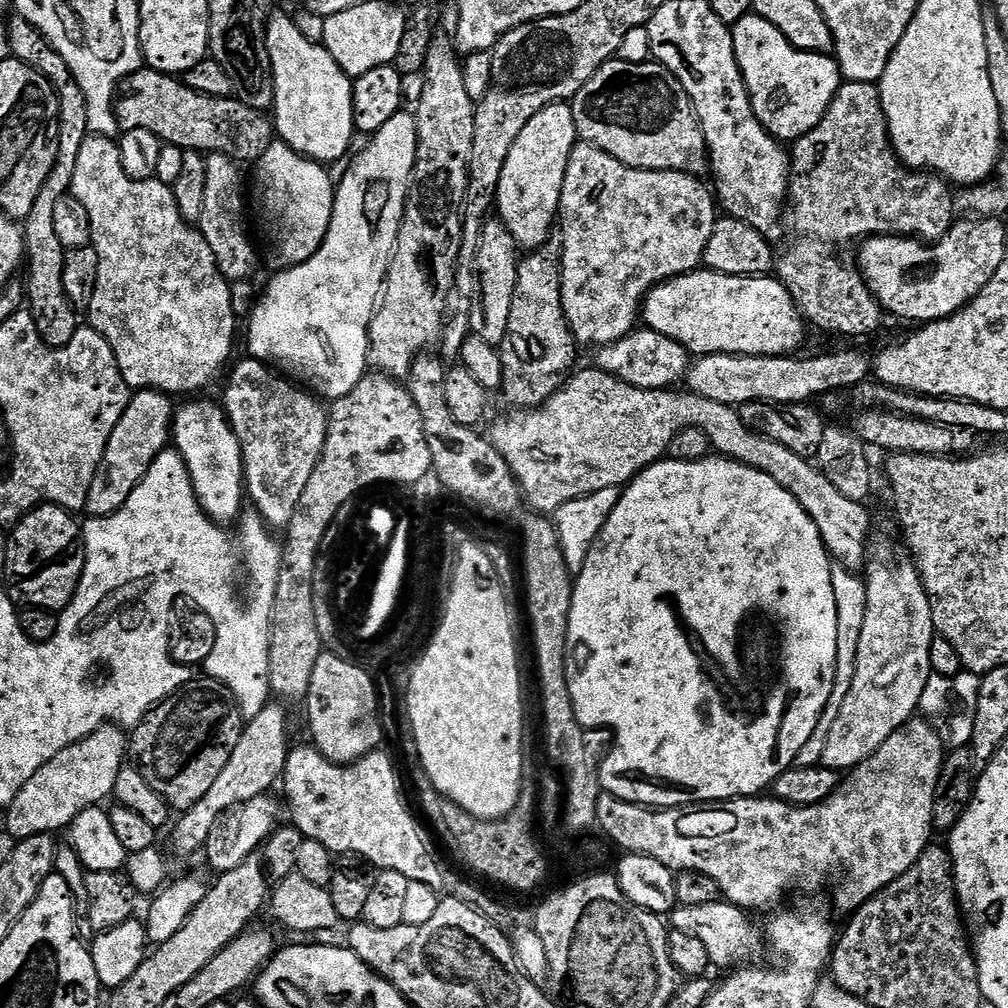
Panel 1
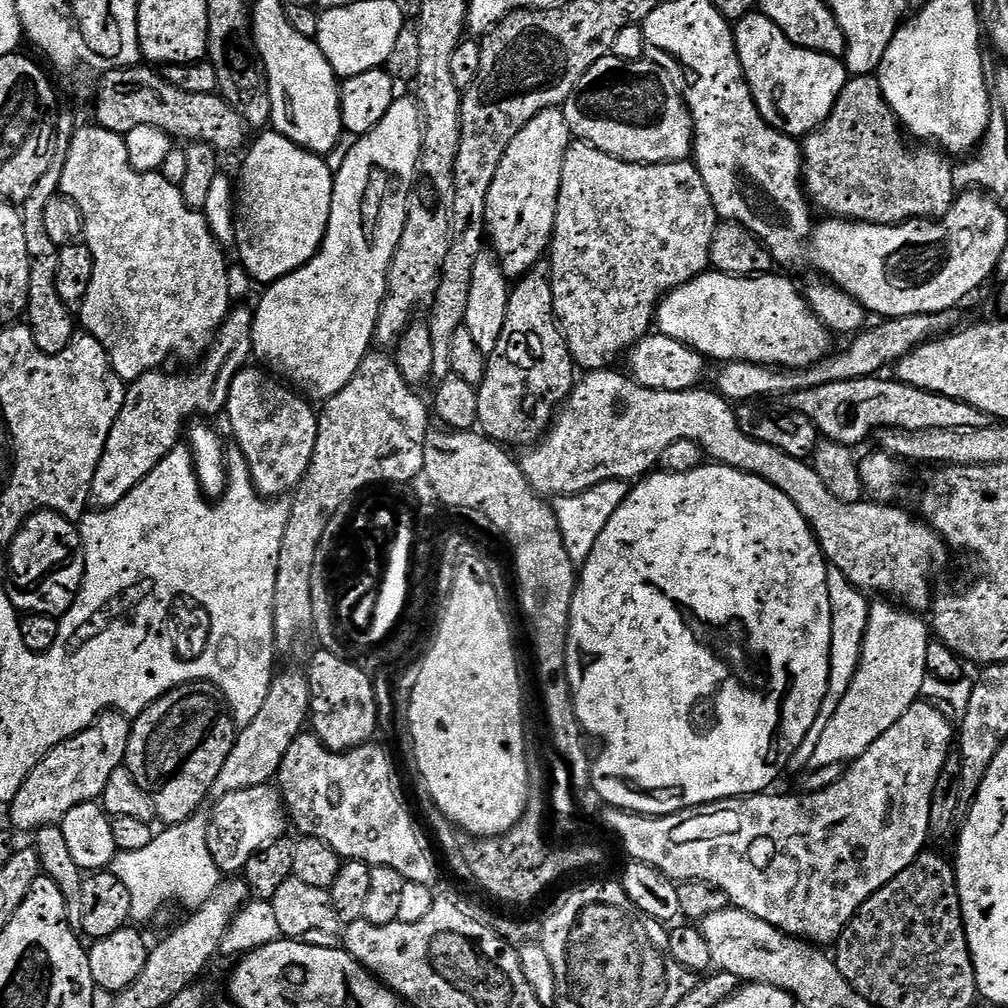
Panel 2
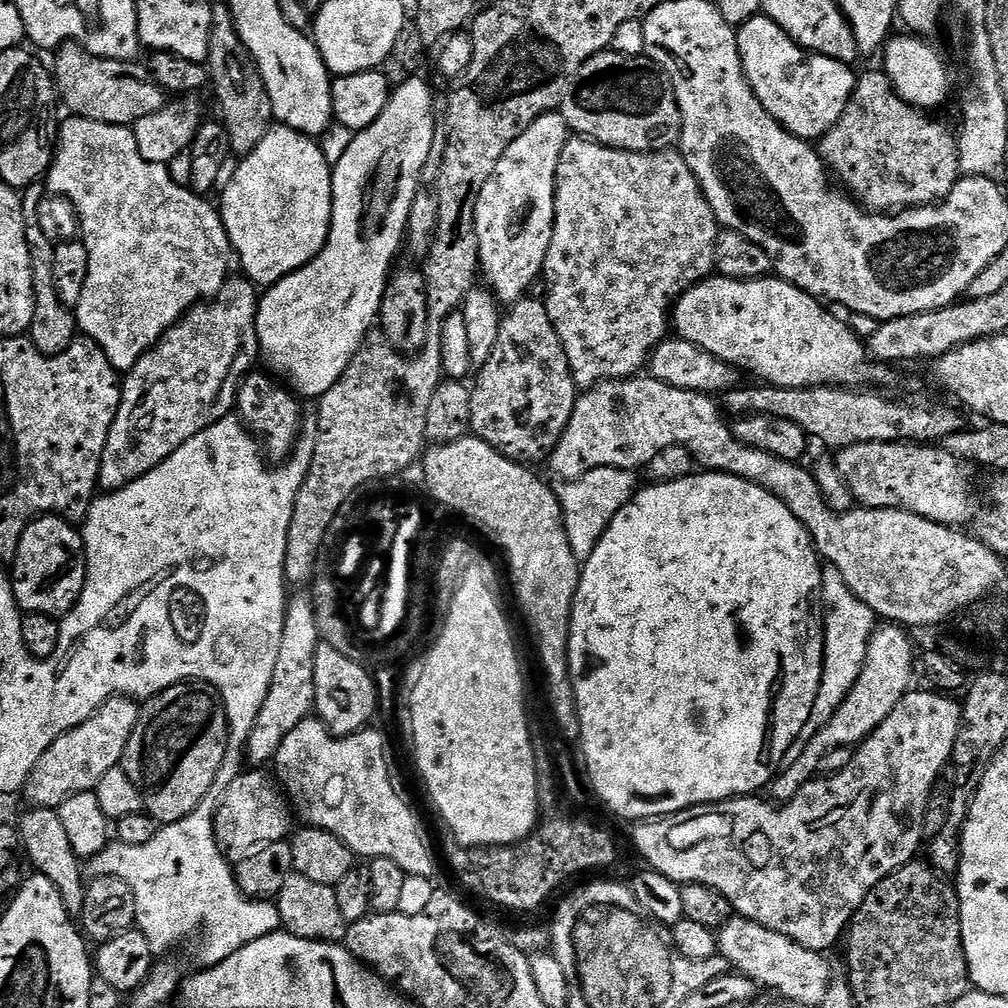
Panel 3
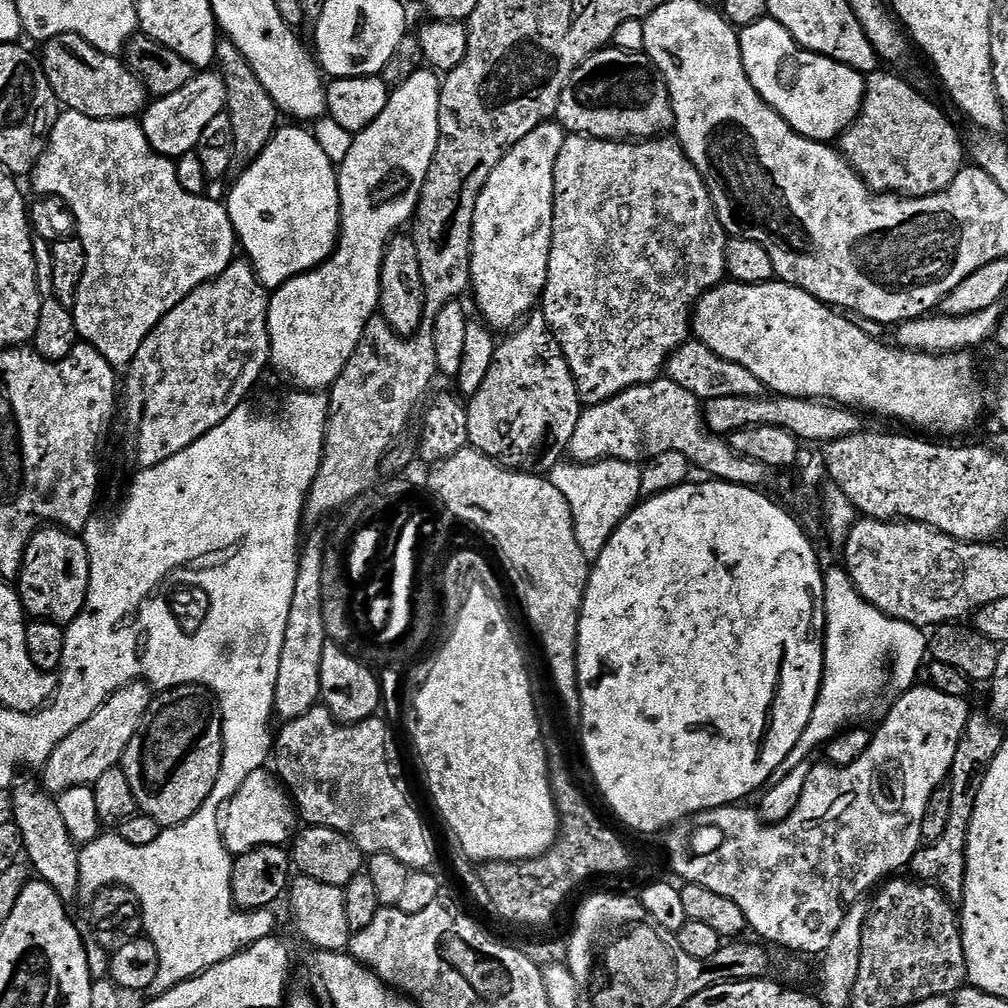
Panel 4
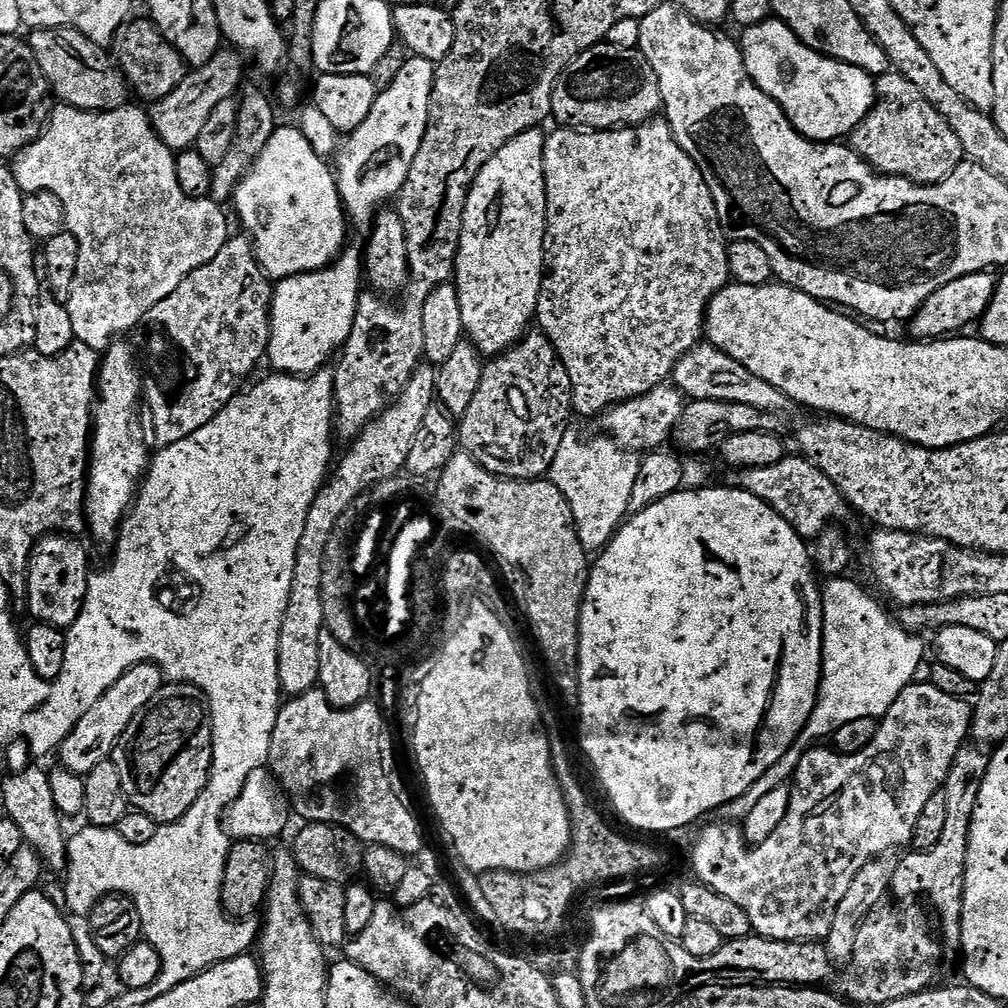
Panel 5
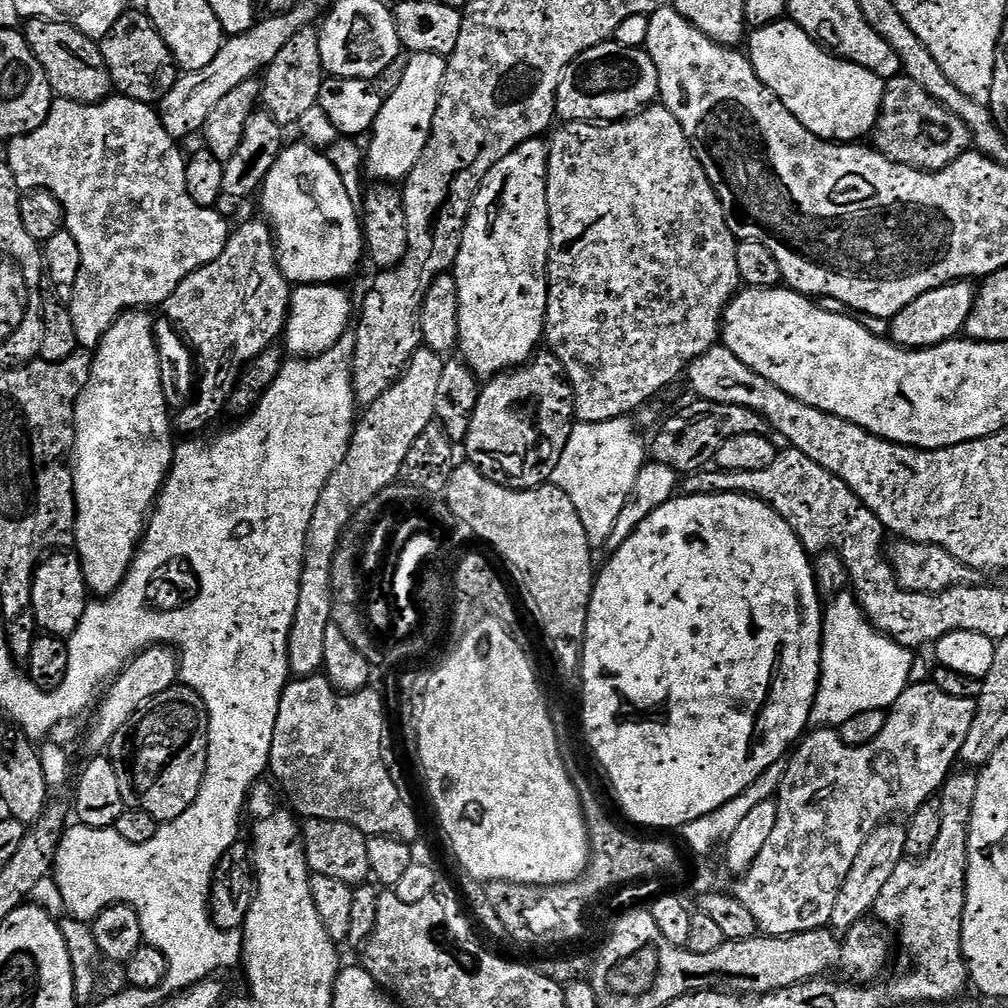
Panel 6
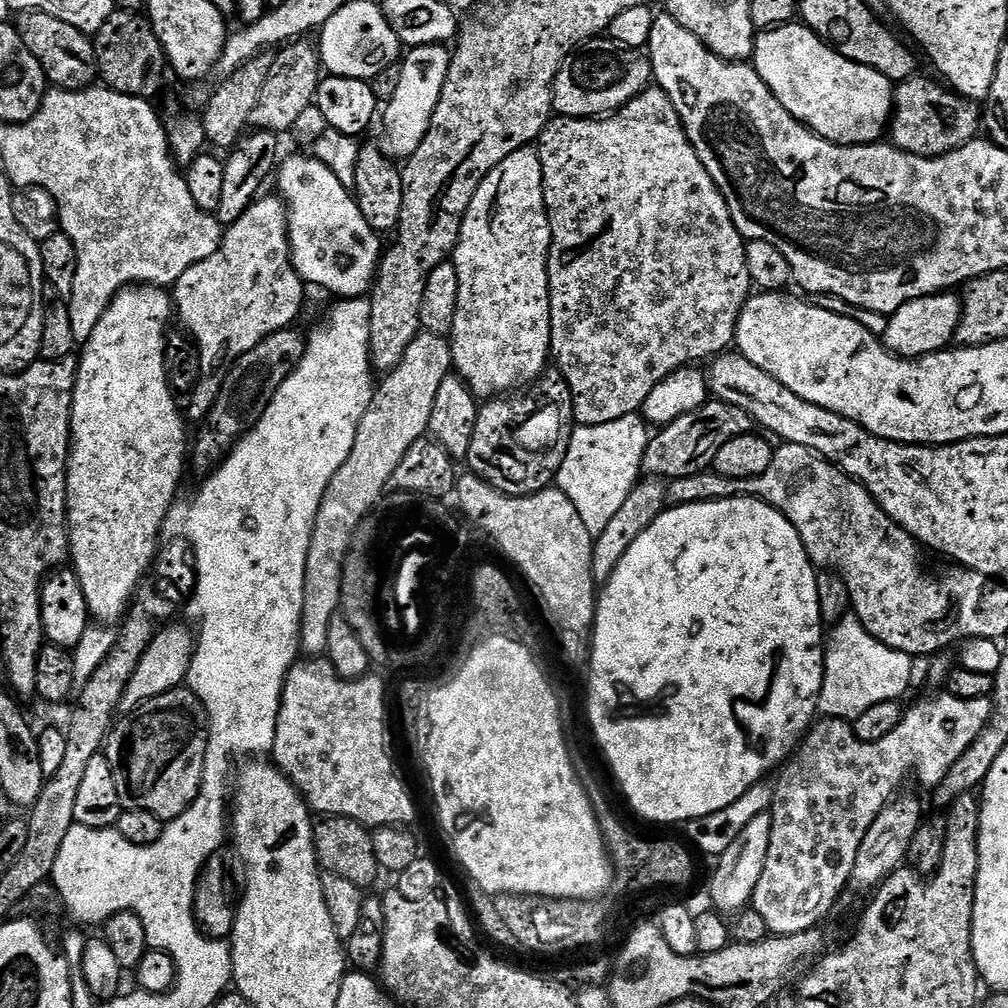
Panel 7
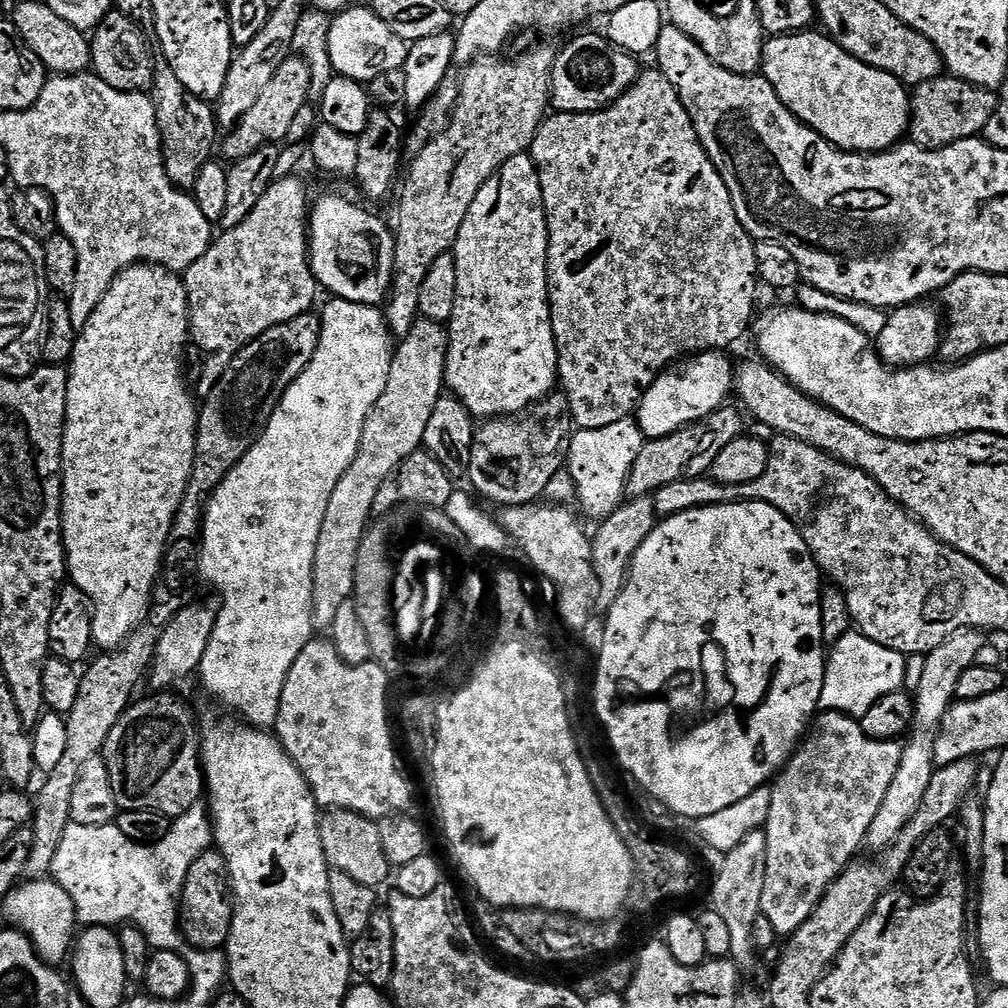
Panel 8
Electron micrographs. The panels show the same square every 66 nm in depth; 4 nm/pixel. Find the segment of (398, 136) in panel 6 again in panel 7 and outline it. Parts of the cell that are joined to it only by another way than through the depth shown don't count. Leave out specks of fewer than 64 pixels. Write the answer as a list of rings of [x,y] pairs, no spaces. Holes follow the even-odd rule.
[[[427,44],[426,46],[418,46],[417,48],[408,48],[404,64],[399,65],[401,80],[398,82],[398,91],[394,93],[394,98],[386,101],[385,110],[382,112],[382,120],[384,116],[384,128],[388,131],[388,144],[391,155],[396,158],[407,158],[414,154],[414,150],[418,150],[418,146],[422,146],[422,138],[426,138],[428,127],[432,121],[432,115],[436,113],[436,107],[440,101],[442,94],[442,86],[446,82],[446,74],[450,70],[450,62],[452,61],[452,52],[442,44]]]

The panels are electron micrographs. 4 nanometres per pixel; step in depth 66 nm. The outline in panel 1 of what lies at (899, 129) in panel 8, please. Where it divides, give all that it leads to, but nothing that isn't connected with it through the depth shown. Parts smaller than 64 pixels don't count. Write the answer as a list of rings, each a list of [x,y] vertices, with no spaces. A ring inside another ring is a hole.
[[[755,14],[742,18],[731,25],[734,54],[748,91],[750,102],[758,122],[781,142],[795,142],[822,122],[834,94],[840,89],[842,77],[840,67],[831,55],[823,52],[802,52],[787,40],[770,22]]]

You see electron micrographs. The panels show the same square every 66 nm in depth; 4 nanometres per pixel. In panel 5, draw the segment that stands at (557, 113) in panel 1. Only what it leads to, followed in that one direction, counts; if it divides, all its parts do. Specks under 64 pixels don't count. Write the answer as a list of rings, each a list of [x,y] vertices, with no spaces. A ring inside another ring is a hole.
[[[531,128],[513,138],[486,162],[468,195],[454,283],[462,306],[465,337],[488,358],[517,347],[524,339],[531,329],[528,327],[537,319],[540,291],[546,288],[545,139],[540,128]]]

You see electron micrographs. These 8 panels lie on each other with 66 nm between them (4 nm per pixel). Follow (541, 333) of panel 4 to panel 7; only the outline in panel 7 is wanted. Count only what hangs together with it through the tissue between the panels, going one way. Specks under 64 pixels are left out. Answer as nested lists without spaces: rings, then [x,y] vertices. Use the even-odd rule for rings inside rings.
[[[558,370],[545,371],[536,381],[534,391],[540,399],[536,404],[536,416],[519,416],[508,398],[492,398],[481,407],[480,417],[474,426],[467,467],[472,467],[469,468],[471,475],[482,477],[491,488],[507,496],[529,496],[549,487],[555,481],[556,472],[562,466],[562,458],[566,458],[566,450],[570,446],[574,427],[572,392],[568,389],[568,383],[564,381],[564,375]]]

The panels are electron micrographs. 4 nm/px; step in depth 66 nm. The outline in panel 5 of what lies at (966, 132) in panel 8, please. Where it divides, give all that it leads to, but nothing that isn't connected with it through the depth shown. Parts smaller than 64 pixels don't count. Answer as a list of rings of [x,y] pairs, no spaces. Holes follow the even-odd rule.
[[[895,70],[884,76],[875,77],[876,105],[870,110],[870,114],[856,127],[850,137],[850,147],[857,152],[867,164],[885,176],[904,176],[907,180],[913,180],[916,184],[937,184],[942,182],[965,159],[962,150],[962,142],[958,142],[954,130],[950,130],[946,118],[922,98],[922,90],[906,78],[902,78]]]

